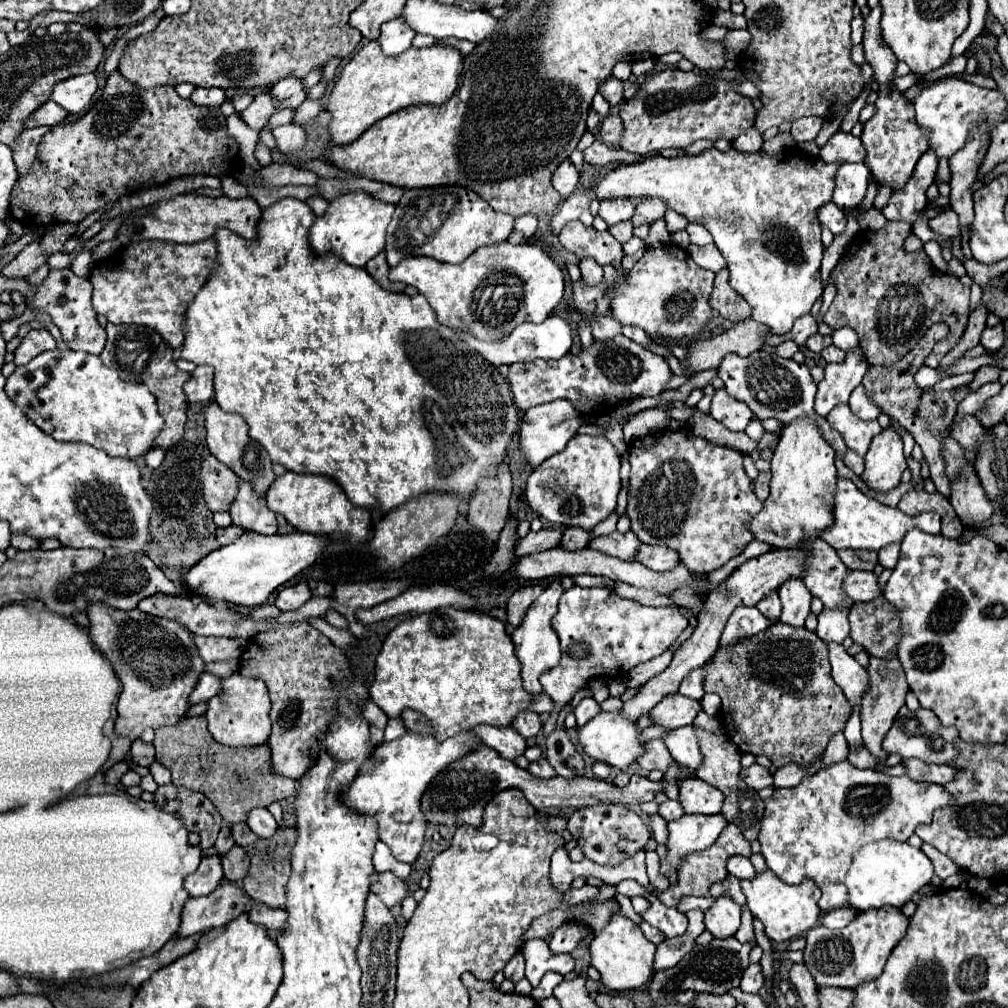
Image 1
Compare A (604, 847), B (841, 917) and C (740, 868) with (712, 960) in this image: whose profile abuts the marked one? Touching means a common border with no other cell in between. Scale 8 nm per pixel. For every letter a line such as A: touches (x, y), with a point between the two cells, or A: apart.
A: apart
B: apart
C: apart

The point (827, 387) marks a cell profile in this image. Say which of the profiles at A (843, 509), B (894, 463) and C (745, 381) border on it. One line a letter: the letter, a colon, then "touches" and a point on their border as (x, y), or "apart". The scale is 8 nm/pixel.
A: apart
B: apart
C: touches (814, 400)

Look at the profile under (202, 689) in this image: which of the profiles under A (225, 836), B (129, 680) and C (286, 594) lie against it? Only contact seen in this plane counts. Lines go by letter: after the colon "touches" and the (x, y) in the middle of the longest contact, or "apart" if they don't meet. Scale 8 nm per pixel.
A: apart
B: touches (192, 689)
C: apart

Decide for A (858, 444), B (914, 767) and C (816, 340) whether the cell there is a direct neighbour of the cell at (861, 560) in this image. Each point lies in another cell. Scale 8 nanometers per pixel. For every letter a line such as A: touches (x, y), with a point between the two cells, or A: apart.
A: apart
B: apart
C: apart

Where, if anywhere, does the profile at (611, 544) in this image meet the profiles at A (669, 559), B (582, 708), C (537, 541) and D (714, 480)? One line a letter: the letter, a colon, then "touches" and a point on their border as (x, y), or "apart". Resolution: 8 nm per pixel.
A: touches (638, 552)
B: apart
C: apart
D: touches (637, 535)

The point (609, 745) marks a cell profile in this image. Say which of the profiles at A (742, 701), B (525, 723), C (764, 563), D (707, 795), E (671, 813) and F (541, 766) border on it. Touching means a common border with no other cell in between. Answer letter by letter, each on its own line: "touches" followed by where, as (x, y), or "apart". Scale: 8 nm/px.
A: apart
B: apart
C: touches (626, 718)
D: apart
E: apart
F: apart

